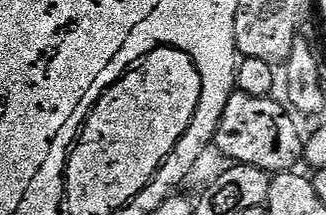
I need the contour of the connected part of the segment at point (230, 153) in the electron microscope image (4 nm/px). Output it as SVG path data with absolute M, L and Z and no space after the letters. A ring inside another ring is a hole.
M235 93L230 98L230 106L226 107L222 125L218 132L214 135L213 146L215 148L222 147L222 155L226 159L234 159L235 164L244 167L255 167L261 171L269 173L271 176L290 173L295 170L294 167L304 159L304 135L298 132L298 127L285 115L282 111L277 111L274 107L266 107L270 105L255 105L256 100L252 97L241 93ZM236 107L250 107L243 115L234 115Z

